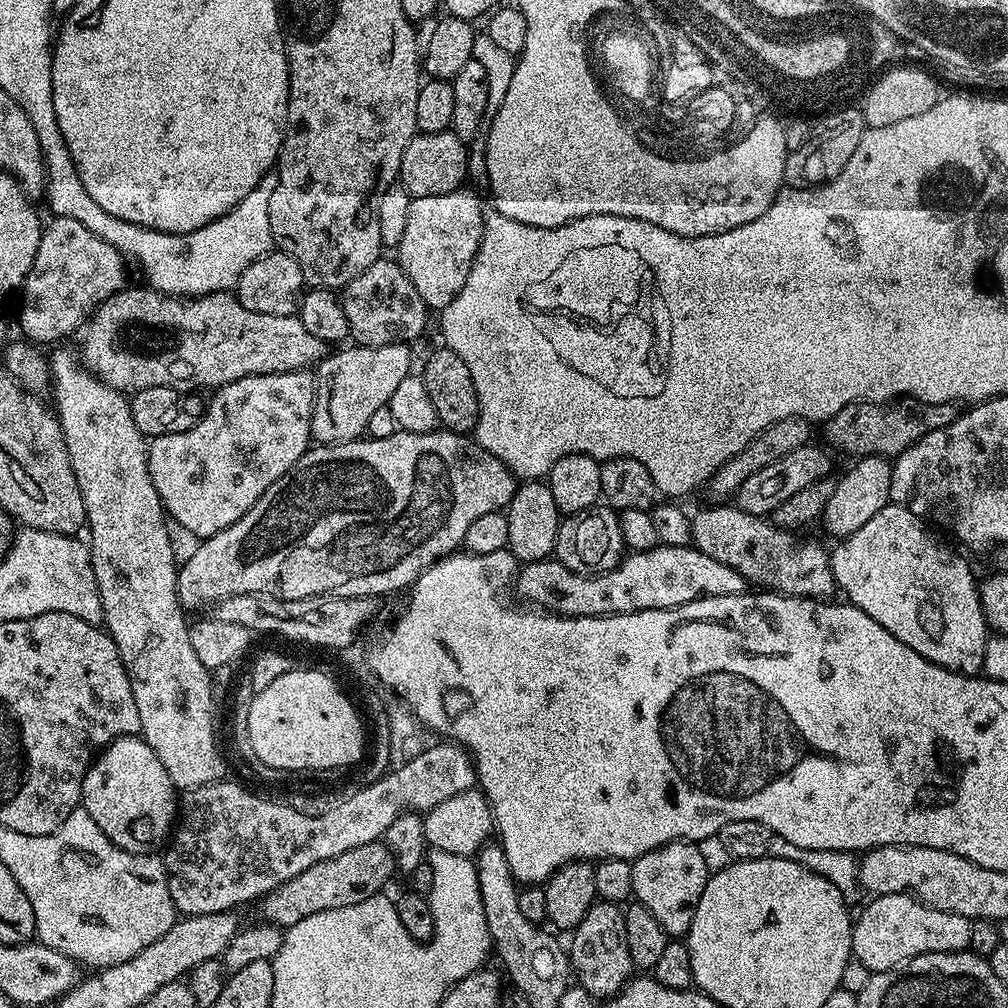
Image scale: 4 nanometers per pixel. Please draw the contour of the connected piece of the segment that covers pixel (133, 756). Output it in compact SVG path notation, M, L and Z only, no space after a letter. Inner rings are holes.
M139 735L120 736L107 745L88 767L82 782L80 804L90 814L90 818L98 822L98 830L102 830L102 834L106 834L114 846L134 854L155 853L165 847L173 831L178 816L178 789L172 783L170 774L166 774L166 766L158 762L158 754L150 750L143 738Z

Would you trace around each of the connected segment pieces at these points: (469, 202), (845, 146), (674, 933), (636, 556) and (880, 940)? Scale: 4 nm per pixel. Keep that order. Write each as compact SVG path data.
M457 190L450 194L438 194L430 198L412 198L410 214L406 218L406 230L402 234L402 242L398 249L398 263L410 282L414 284L423 302L429 310L443 310L462 290L466 278L470 274L470 266L478 254L478 246L482 242L484 233L485 205L480 205L480 200L475 191L464 192Z
M852 106L852 108L842 109L841 112L831 112L824 114L829 116L822 117L817 124L811 125L808 140L802 142L798 150L788 153L784 167L784 184L788 188L819 188L821 184L829 184L834 178L838 178L838 174L842 174L842 166L850 162L850 154L858 150L858 142L862 142L862 134L866 131L864 115L860 113L859 107Z
M673 840L631 861L635 903L646 906L646 910L654 914L654 918L672 938L687 937L694 922L694 910L698 910L698 902L702 898L702 890L706 890L710 867L700 846L696 842Z
M660 544L645 552L632 552L625 555L618 567L600 576L583 576L567 568L561 560L549 558L534 560L521 567L518 572L518 588L532 604L541 604L541 609L558 616L617 616L627 612L641 612L655 608L677 608L699 600L702 596L738 596L745 591L743 576L730 570L722 562L714 562L710 554L702 554L695 546L666 546Z
M904 894L873 896L855 917L852 926L852 954L872 972L899 968L908 960L935 952L963 952L970 942L972 921L962 914L950 914L926 906L921 900Z

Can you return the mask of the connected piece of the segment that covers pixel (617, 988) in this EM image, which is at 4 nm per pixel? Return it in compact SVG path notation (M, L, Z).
M595 904L590 906L590 910L586 910L580 917L580 920L576 924L576 929L572 932L572 952L570 948L570 960L572 956L572 968L576 971L576 977L574 977L575 983L581 984L583 988L585 988L591 996L596 997L597 1001L604 1002L609 998L616 995L616 993L620 992L624 989L624 985L629 983L633 979L634 969L632 967L632 963L630 962L630 946L626 946L626 918L624 917L624 908L619 904L611 904L609 908L600 908Z

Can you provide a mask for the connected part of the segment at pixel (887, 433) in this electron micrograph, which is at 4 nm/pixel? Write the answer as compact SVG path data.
M897 398L883 404L851 404L823 421L823 443L829 449L837 448L838 451L845 452L852 456L851 458L895 458L901 456L910 446L914 446L914 442L926 438L926 434L934 434L934 430L950 426L950 422L954 422L957 415L958 408L955 404L935 404L911 398Z

